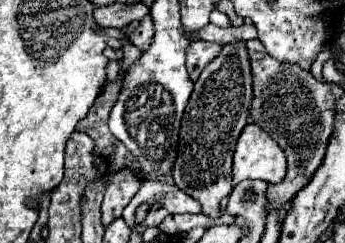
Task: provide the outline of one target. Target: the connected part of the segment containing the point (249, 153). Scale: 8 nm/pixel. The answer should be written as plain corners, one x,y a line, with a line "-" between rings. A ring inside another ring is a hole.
247,124
233,154
233,186
243,180
279,184
285,178
287,160
279,144
257,124

